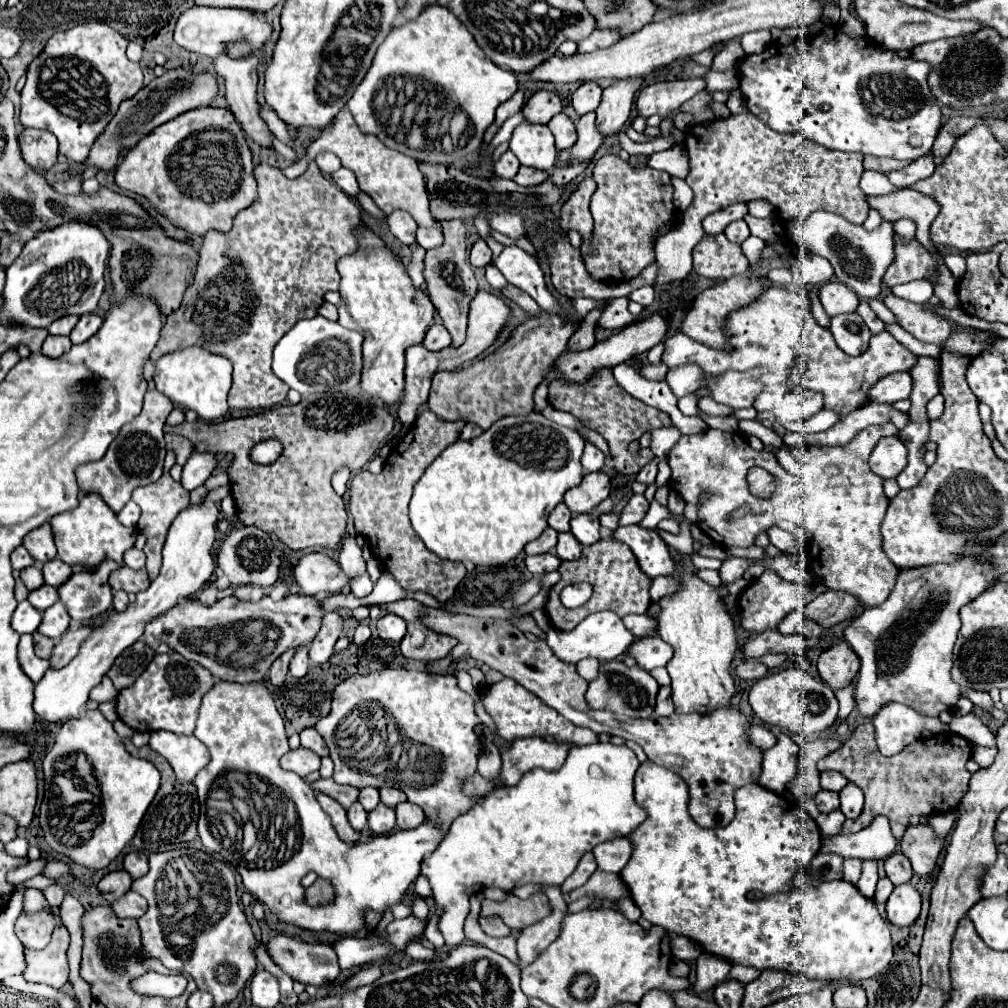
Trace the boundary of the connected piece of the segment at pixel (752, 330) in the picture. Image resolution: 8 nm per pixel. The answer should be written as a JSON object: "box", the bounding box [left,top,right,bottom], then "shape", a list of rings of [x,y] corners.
{"box":[662,287,916,417],"shape":[[[772,287],[756,303],[732,313],[726,323],[726,333],[726,351],[708,349],[688,335],[676,333],[664,341],[666,349],[662,361],[668,367],[700,363],[704,373],[710,377],[720,375],[728,369],[746,371],[756,365],[762,365],[768,371],[776,371],[780,367],[794,365],[794,359],[802,357],[802,361],[798,361],[790,369],[790,387],[794,389],[802,385],[824,393],[824,407],[838,411],[842,417],[868,403],[868,389],[872,387],[872,383],[896,371],[910,371],[916,365],[916,357],[908,349],[904,349],[888,331],[872,335],[870,347],[862,355],[844,355],[844,351],[836,347],[832,333],[824,331],[824,327],[814,321],[808,295],[802,291],[788,291],[784,287]]]}

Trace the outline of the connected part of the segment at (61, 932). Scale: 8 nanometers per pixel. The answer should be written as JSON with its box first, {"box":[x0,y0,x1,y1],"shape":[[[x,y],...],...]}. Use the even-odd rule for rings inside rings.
{"box":[22,929,68,989],"shape":[[[54,929],[52,941],[42,951],[26,949],[26,971],[22,973],[28,981],[46,983],[54,989],[60,989],[68,981],[68,929]]]}

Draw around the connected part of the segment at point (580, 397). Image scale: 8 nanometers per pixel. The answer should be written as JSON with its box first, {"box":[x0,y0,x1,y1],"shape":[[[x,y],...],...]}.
{"box":[548,369,672,475],"shape":[[[600,369],[592,379],[586,383],[564,383],[564,381],[554,381],[550,383],[550,393],[548,393],[548,403],[560,411],[572,413],[580,423],[596,433],[600,433],[608,447],[610,455],[614,461],[614,467],[622,475],[636,475],[654,455],[648,449],[642,449],[638,453],[628,451],[628,443],[638,441],[646,431],[658,429],[658,427],[670,427],[672,421],[668,415],[662,411],[648,407],[646,403],[640,403],[632,395],[628,395],[614,379],[612,369]]]}

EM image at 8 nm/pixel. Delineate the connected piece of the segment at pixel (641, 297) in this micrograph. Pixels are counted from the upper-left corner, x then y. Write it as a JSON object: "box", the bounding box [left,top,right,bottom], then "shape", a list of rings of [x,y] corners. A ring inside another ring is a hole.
{"box":[628,285,656,307],"shape":[[[644,285],[638,287],[636,291],[632,291],[628,298],[636,303],[640,303],[642,307],[650,307],[654,303],[654,299],[656,299],[655,289],[650,287],[650,285]]]}

